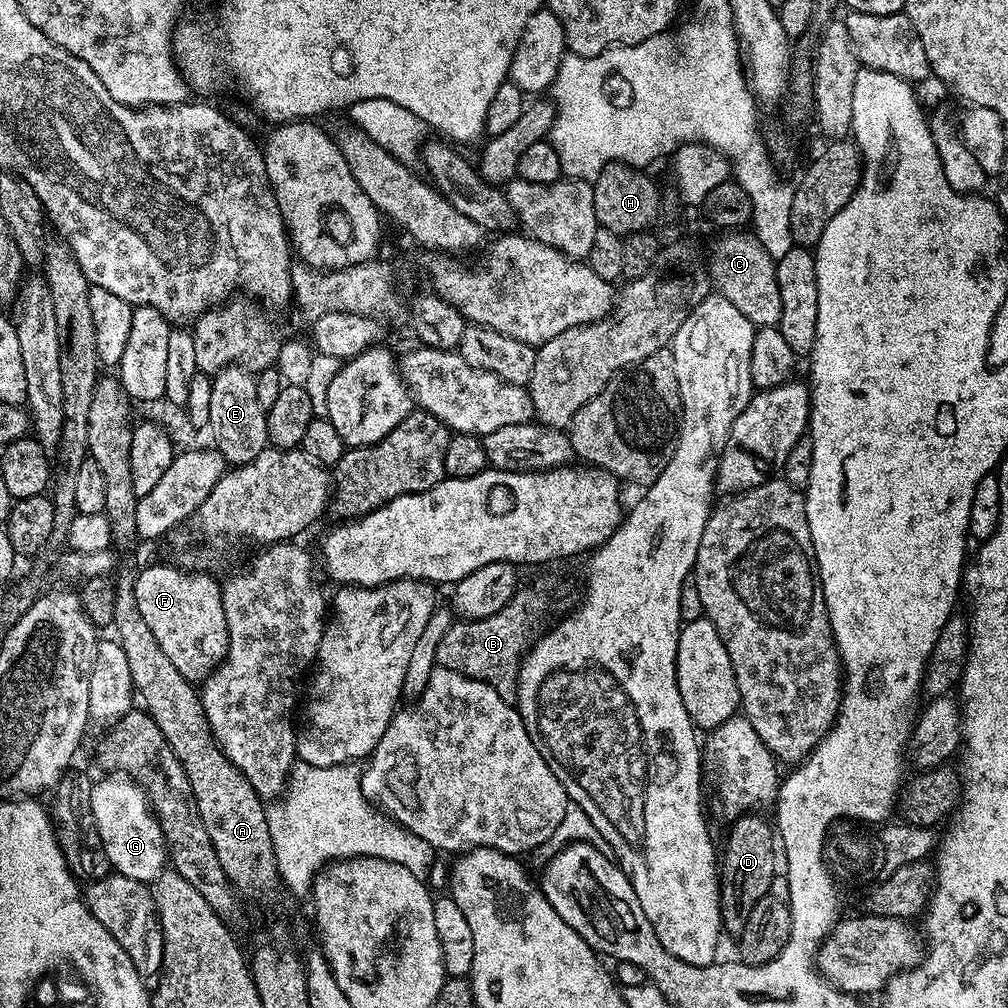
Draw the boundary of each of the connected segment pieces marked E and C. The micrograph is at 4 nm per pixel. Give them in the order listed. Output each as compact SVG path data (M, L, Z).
M223 368L211 377L210 418L207 431L212 432L215 451L229 465L254 462L264 448L269 447L268 417L265 405L260 405L260 392L256 389L257 377L241 368Z
M732 230L720 234L712 244L712 253L707 253L706 263L712 287L719 295L726 297L757 329L775 328L782 314L782 294L778 294L776 281L776 261L758 242L755 235L744 230Z

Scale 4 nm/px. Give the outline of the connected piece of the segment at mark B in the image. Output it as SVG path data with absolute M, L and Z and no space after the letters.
M540 576L525 588L524 585L517 587L510 602L506 602L506 606L502 606L498 614L490 614L490 618L481 620L457 619L450 630L446 630L442 642L438 642L437 665L446 670L454 670L466 678L486 682L494 690L498 690L498 698L515 705L520 663L528 649L549 631L553 623L552 612L559 610L563 596L564 592L554 577Z

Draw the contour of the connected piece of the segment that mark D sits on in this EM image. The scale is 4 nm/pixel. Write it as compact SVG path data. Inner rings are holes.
M745 813L743 816L737 817L731 824L733 824L728 832L728 838L726 840L726 844L724 846L724 854L723 850L720 856L720 863L718 866L718 889L719 889L719 899L718 903L720 905L720 921L721 921L721 929L728 935L732 935L732 938L738 938L742 932L744 926L746 926L746 920L750 916L750 911L754 908L756 902L761 897L769 895L769 892L773 889L771 888L772 882L774 880L774 876L776 874L776 856L778 860L778 854L776 851L776 835L773 828L773 825L768 821L768 823L760 816L759 813Z

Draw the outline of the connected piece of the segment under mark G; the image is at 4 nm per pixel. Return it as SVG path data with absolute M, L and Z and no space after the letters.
M120 772L101 777L90 790L88 811L106 850L106 858L119 875L151 885L166 870L169 858L162 826L152 811L150 797L140 785Z

